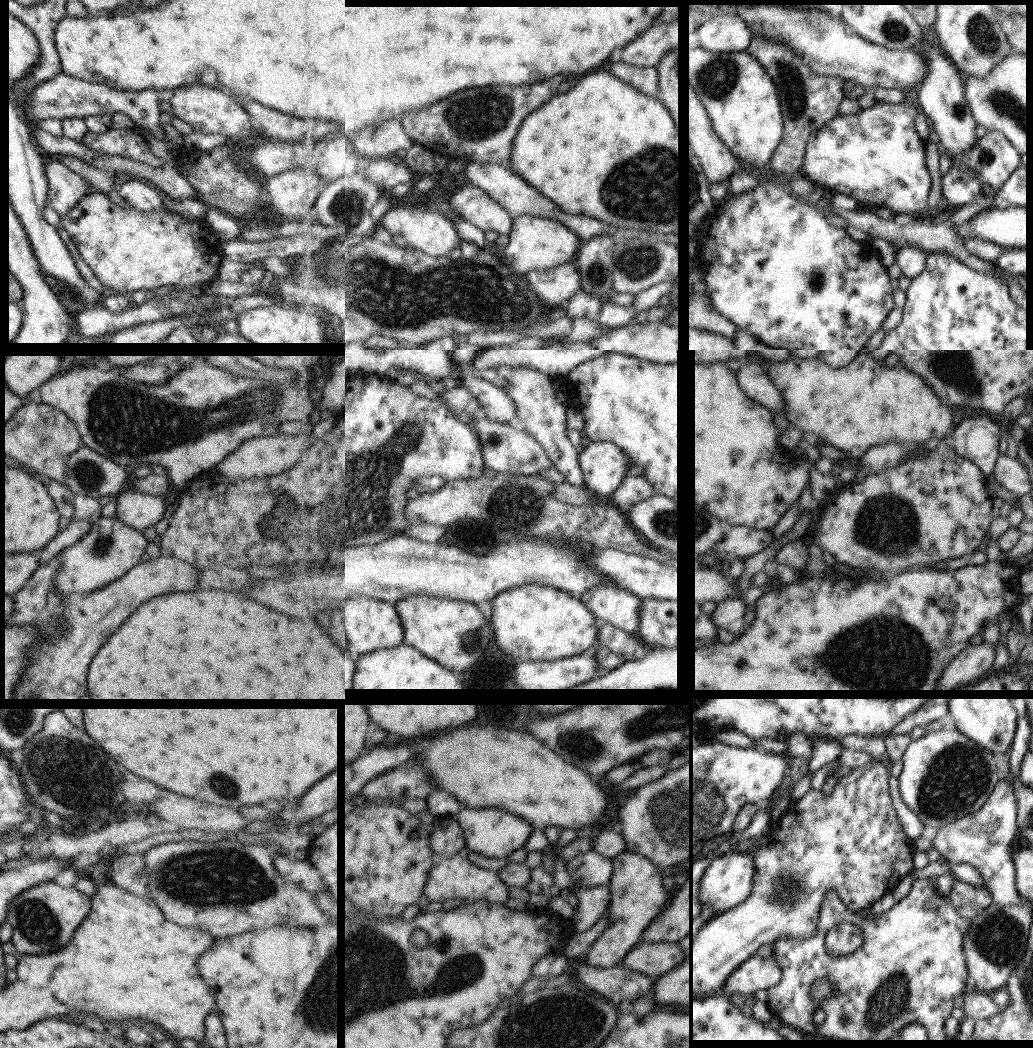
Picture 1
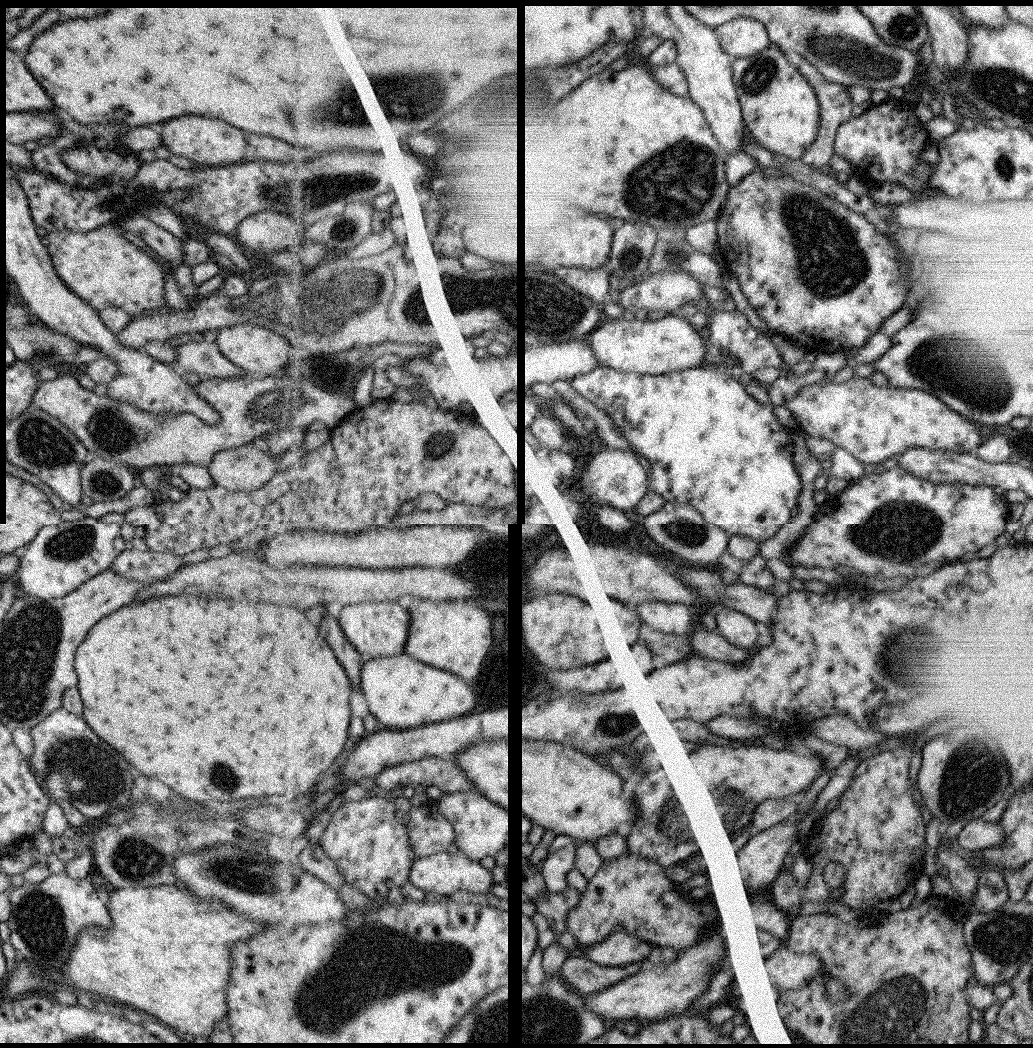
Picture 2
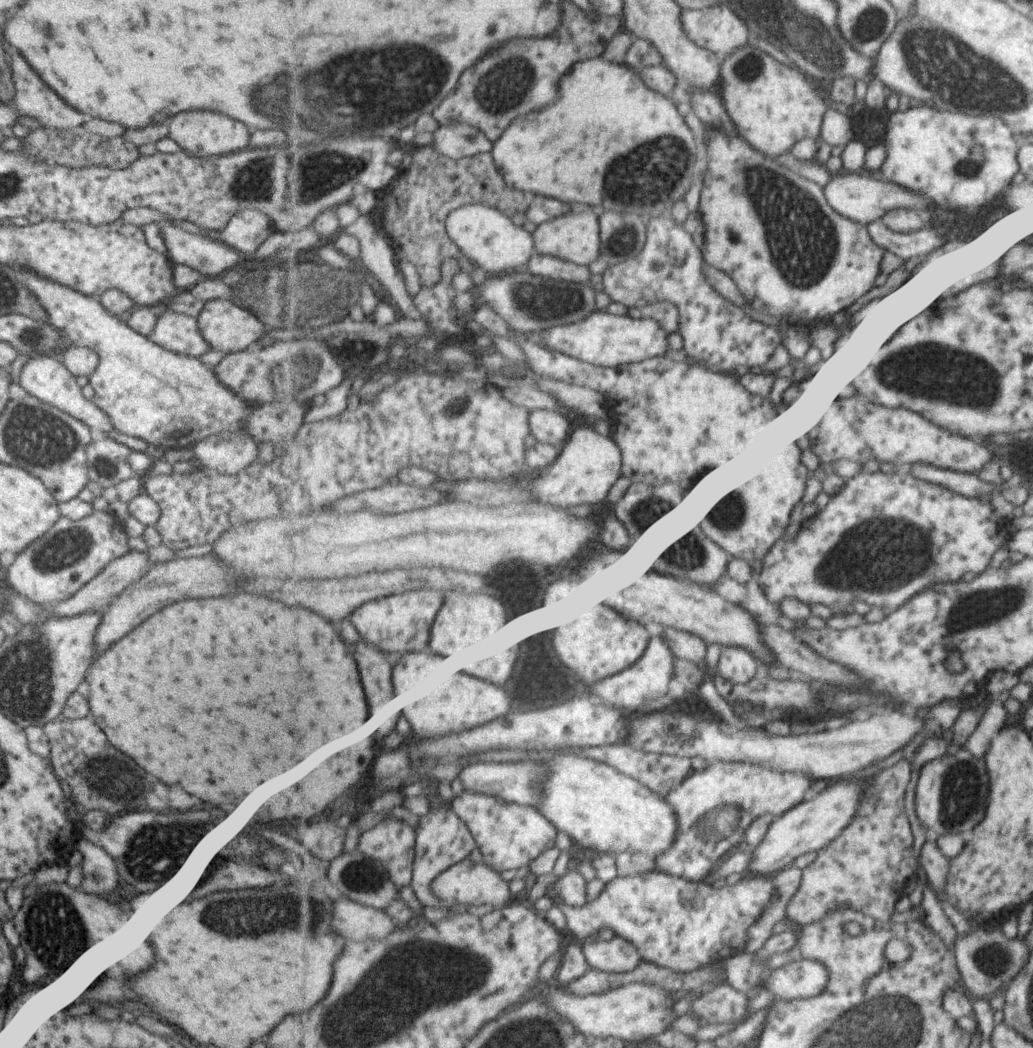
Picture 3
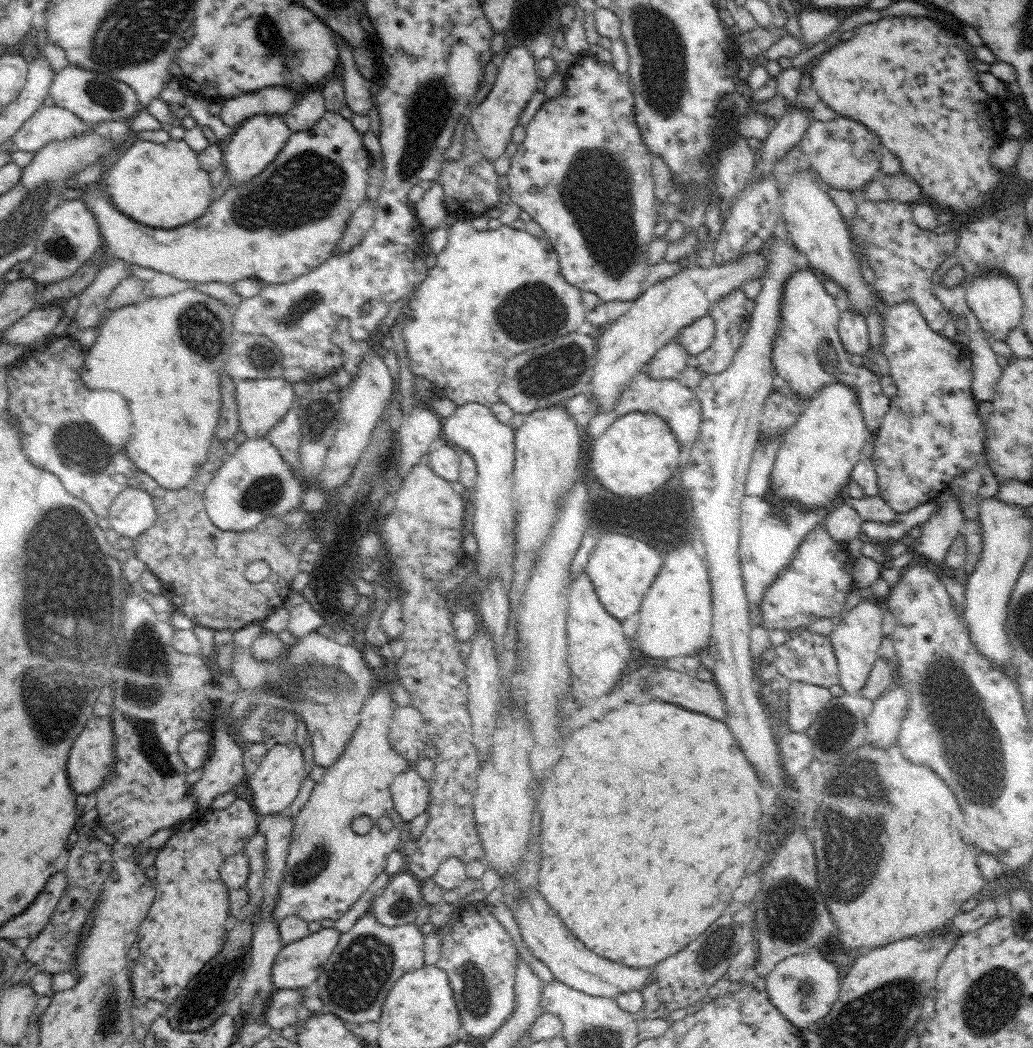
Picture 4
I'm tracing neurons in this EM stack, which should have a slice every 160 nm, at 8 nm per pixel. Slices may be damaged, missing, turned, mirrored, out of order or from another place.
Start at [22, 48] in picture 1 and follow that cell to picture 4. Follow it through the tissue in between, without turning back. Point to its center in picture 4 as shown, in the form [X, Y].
[29, 924]

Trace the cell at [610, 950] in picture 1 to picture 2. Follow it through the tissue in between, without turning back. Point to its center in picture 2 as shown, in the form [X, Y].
[634, 892]

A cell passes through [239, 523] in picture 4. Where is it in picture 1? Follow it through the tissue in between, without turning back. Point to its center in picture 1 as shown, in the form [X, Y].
[422, 227]

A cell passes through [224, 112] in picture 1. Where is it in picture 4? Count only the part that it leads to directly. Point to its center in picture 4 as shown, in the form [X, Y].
[90, 762]

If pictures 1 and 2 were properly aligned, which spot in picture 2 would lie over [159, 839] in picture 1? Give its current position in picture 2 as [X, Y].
[155, 825]

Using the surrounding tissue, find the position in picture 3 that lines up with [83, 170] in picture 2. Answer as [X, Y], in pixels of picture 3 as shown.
[85, 155]

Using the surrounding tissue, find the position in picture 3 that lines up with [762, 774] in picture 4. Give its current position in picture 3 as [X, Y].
[317, 816]

